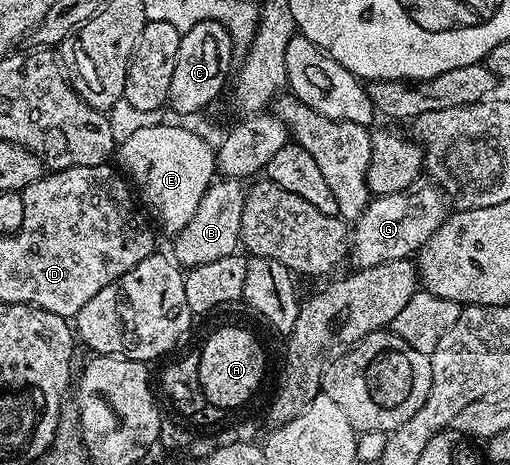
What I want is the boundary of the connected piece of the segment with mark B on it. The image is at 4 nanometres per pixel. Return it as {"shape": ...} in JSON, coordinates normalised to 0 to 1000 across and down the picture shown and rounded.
{"shape":[[[435,381],[398,413],[390,447],[375,473],[337,514],[337,553],[349,572],[376,576],[390,568],[414,568],[414,559],[431,559],[437,551],[467,544],[473,484],[476,482],[476,439],[482,402],[467,385]]]}

